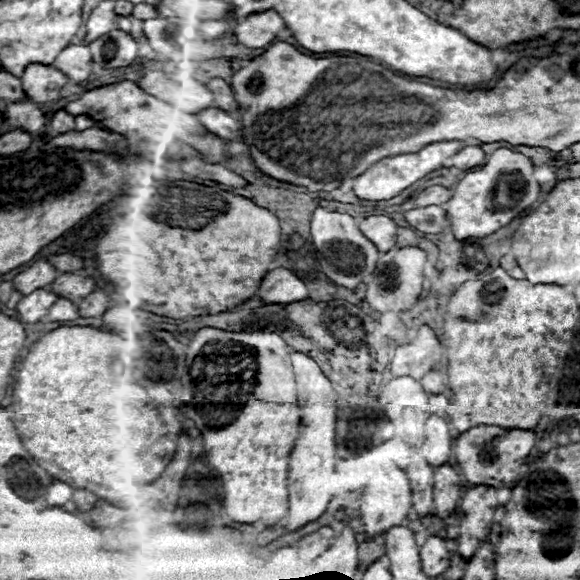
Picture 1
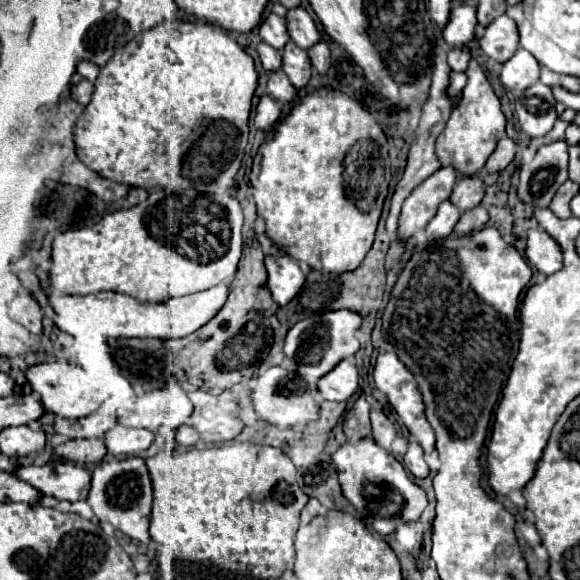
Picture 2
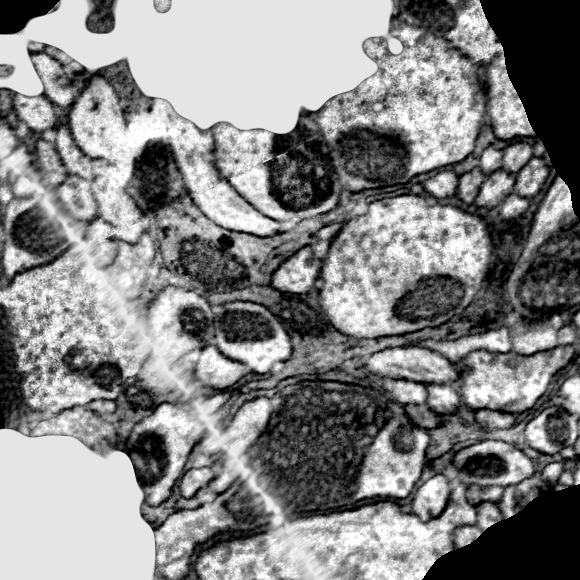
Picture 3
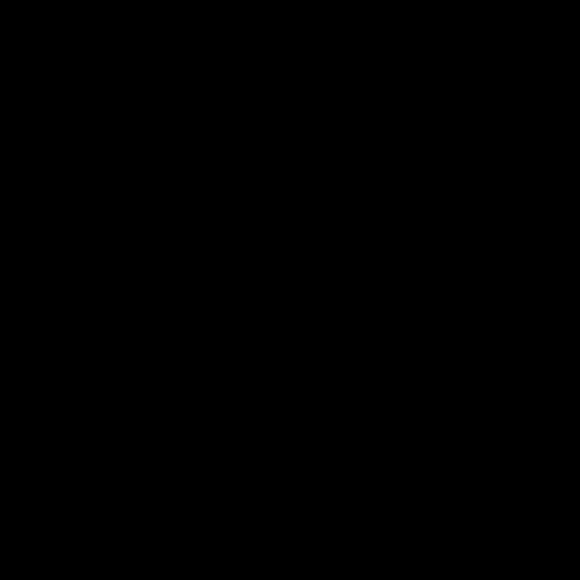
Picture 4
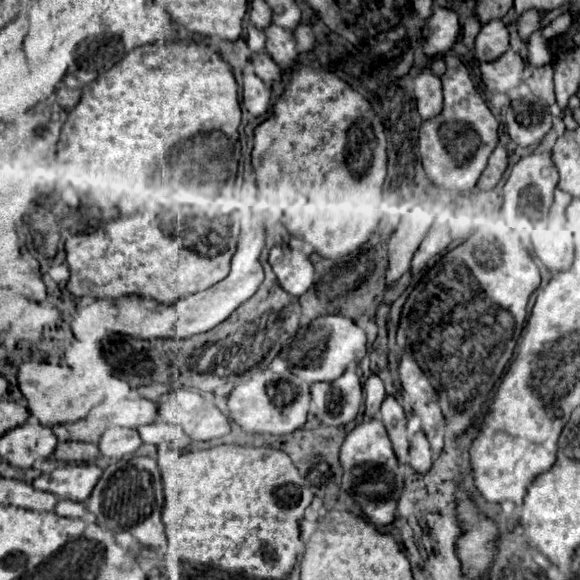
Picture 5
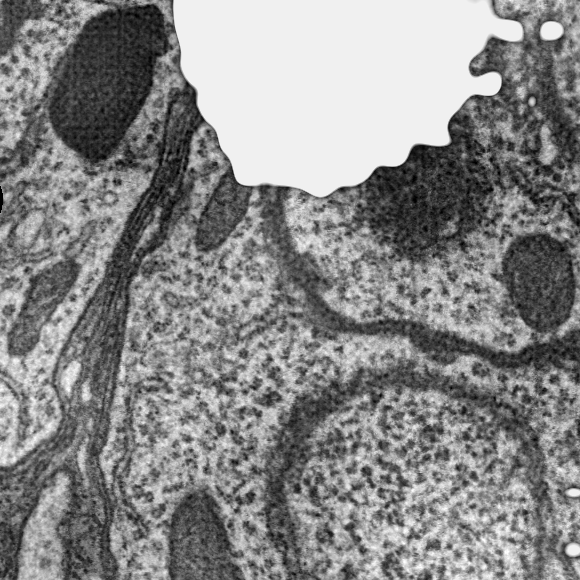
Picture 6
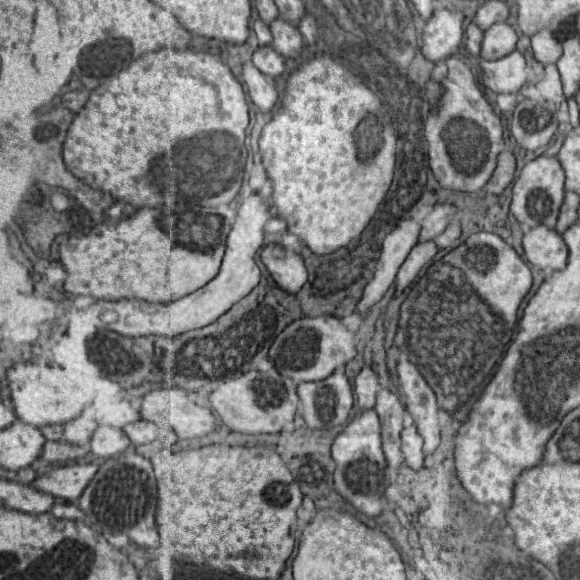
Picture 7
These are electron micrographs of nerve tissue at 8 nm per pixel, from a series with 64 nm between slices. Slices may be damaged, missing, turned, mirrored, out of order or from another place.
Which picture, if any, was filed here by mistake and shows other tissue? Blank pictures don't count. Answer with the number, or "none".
6

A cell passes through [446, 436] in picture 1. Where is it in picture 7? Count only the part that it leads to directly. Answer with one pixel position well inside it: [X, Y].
[109, 442]

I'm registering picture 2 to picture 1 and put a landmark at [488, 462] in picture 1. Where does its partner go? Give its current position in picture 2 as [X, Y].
[114, 491]

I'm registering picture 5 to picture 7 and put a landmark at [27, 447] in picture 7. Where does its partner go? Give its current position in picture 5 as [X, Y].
[34, 448]

